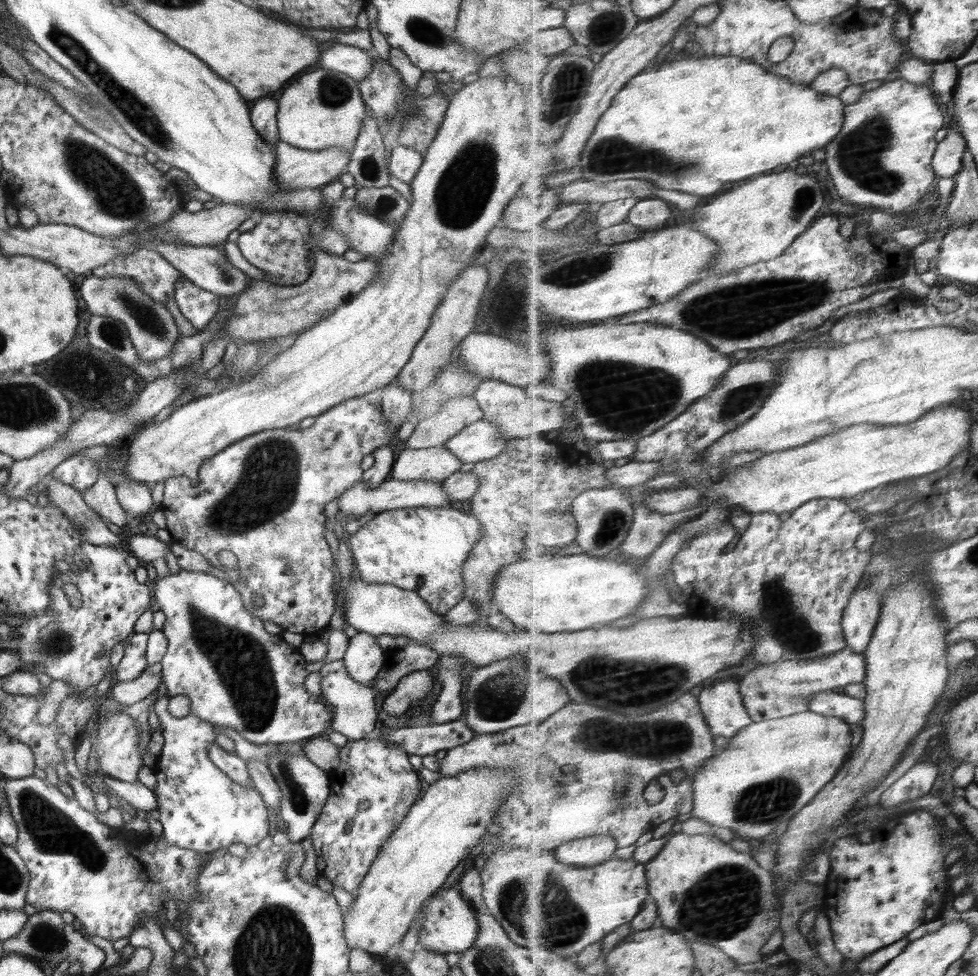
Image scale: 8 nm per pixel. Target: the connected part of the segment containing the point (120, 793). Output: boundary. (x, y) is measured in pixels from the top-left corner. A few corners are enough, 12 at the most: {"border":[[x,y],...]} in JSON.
{"border":[[104,775],[116,801],[133,811],[157,808],[154,790],[140,781],[127,783]]}

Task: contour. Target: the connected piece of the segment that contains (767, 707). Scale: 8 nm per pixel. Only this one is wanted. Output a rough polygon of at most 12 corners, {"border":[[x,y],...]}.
{"border":[[848,648],[756,666],[741,681],[754,722],[808,712],[813,696],[865,682]]}

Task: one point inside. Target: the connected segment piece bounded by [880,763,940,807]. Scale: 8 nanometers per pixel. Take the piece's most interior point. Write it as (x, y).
(919, 781)

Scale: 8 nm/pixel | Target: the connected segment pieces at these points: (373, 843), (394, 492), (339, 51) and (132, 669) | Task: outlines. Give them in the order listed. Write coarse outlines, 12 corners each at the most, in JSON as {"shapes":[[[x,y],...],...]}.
{"shapes":[[[383,734],[347,741],[308,836],[358,890],[407,817],[419,772]],[[355,482],[337,499],[349,519],[411,507],[446,507],[442,482]],[[330,44],[320,55],[323,69],[360,82],[373,67],[374,52]],[[136,633],[114,670],[118,680],[136,680],[149,665],[149,634]]]}

